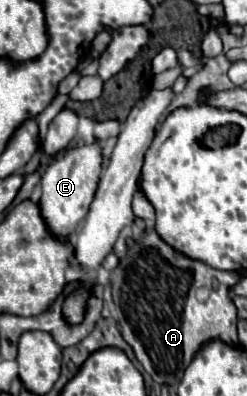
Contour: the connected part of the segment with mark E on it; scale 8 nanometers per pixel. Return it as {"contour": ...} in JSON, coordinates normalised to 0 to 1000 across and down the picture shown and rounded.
{"contour":[[[372,356],[364,366],[300,371],[251,386],[251,396],[219,402],[211,417],[170,442],[170,497],[162,497],[162,533],[186,553],[194,578],[227,598],[275,598],[308,583],[332,548],[356,538],[364,513],[381,503],[381,482],[397,472],[413,437],[413,366],[405,356]]]}

